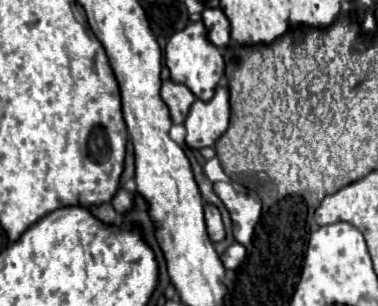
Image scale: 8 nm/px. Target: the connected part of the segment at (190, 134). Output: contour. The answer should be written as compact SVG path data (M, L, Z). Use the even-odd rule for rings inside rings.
M220 85L210 101L196 99L184 121L186 145L192 149L212 147L216 139L228 129L230 117L230 95L228 87Z

